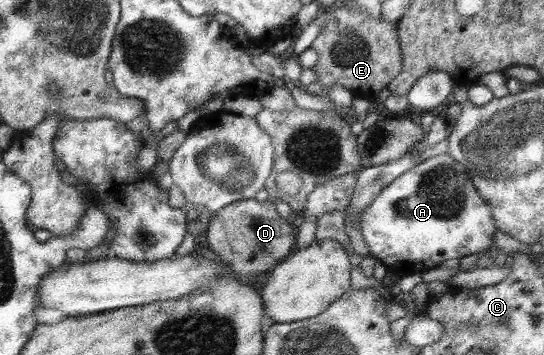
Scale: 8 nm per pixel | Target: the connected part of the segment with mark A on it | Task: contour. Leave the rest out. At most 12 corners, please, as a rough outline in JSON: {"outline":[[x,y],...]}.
{"outline":[[446,154],[362,211],[400,277],[494,247],[488,205]]}

